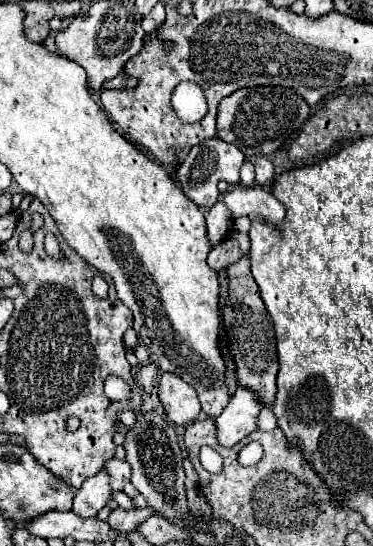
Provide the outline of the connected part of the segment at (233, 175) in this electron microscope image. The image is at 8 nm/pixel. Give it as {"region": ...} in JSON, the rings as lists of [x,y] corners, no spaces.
{"region":[[[208,138],[202,144],[194,146],[186,160],[178,166],[178,182],[184,190],[184,194],[198,204],[200,208],[210,208],[218,200],[218,182],[226,180],[230,186],[238,184],[240,178],[240,166],[244,164],[244,154],[238,146],[232,146],[220,138]]]}

